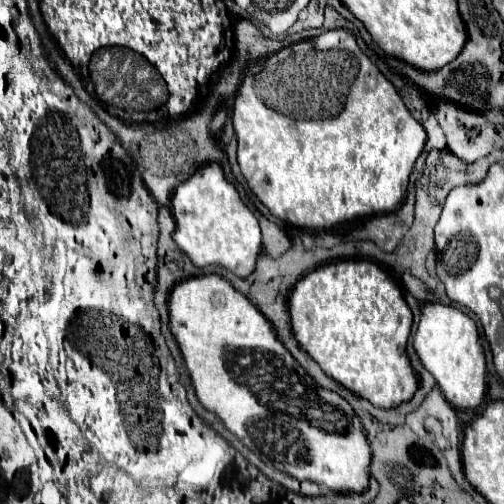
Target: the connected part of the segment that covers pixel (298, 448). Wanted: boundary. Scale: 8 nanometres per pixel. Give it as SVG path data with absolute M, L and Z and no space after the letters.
M211 274L177 282L169 294L169 328L183 354L201 406L217 414L225 428L249 450L255 450L263 462L297 480L311 480L325 486L331 492L367 490L371 450L353 408L339 394L321 388L287 354L287 348L277 340L267 318L225 278Z

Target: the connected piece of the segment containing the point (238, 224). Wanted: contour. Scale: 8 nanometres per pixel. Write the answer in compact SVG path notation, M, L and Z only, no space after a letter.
M205 164L191 178L181 182L171 196L175 220L173 240L195 266L223 266L239 278L247 278L261 252L261 230L253 212L241 202L233 184L225 180L219 164Z

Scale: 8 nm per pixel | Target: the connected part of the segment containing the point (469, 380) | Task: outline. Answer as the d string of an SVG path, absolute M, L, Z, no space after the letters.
M427 302L421 310L421 322L415 334L415 352L451 406L465 410L481 404L485 396L485 358L477 326L467 314L453 306Z

